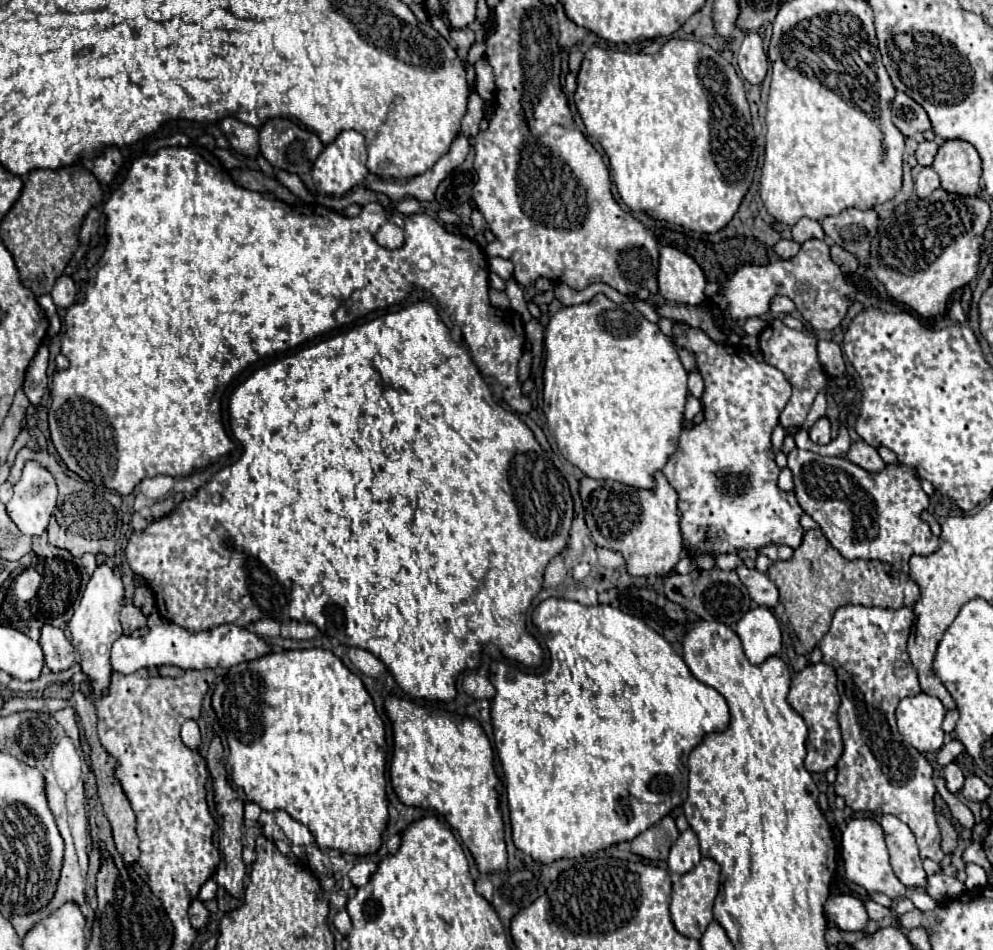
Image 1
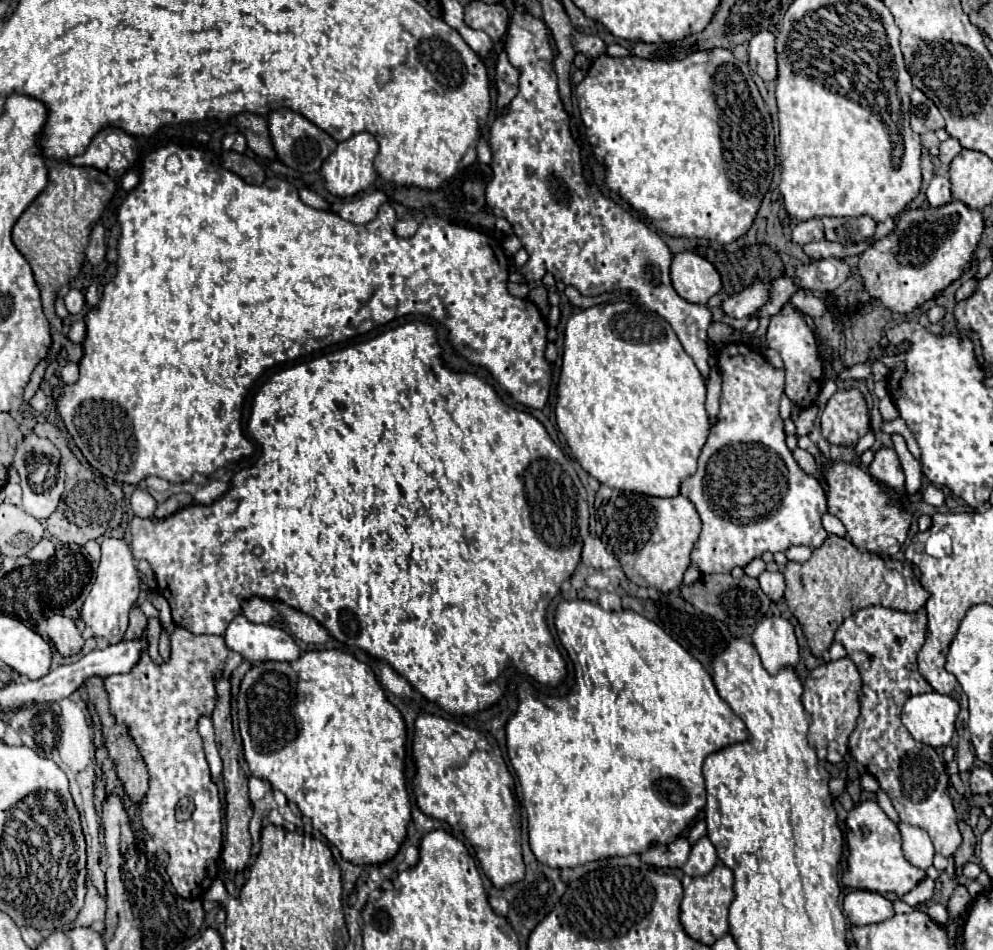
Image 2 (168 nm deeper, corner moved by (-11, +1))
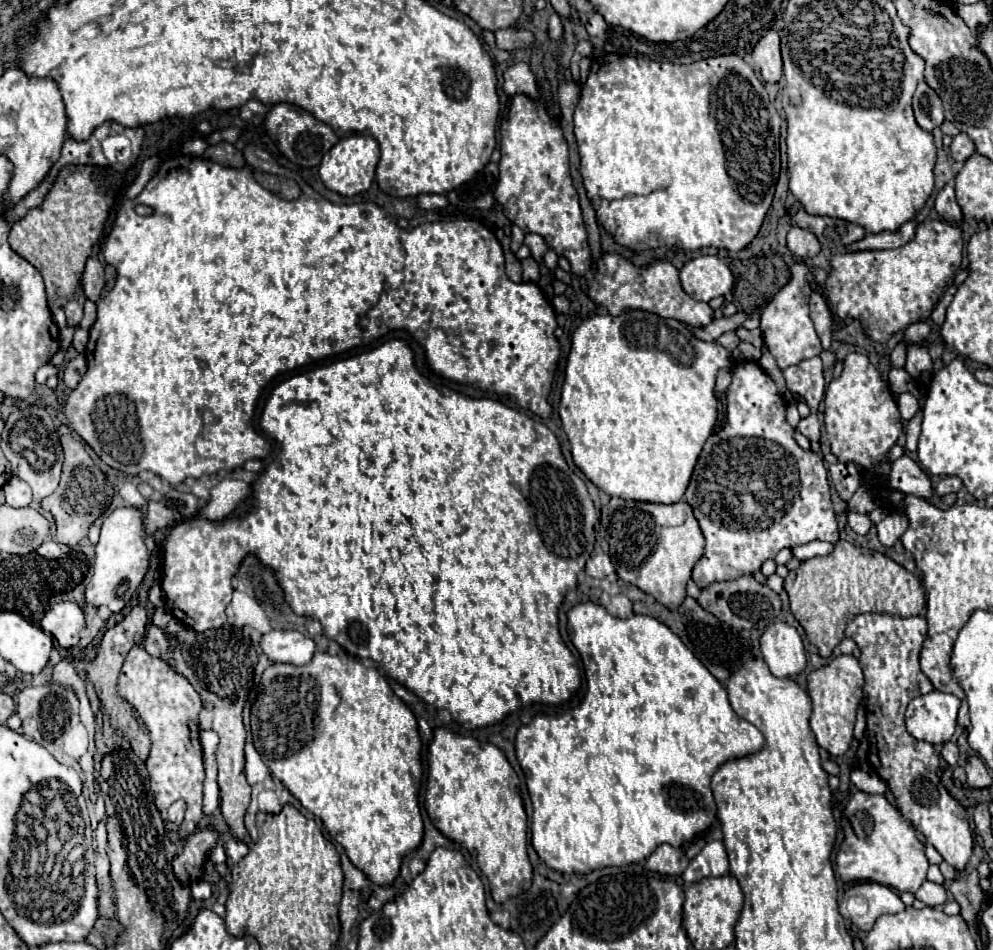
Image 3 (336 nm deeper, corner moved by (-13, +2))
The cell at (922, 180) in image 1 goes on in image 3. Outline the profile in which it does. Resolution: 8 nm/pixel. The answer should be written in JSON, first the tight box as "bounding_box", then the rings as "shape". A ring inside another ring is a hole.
{"bounding_box":[935,184,961,222],"shape":[[[945,184],[939,190],[939,194],[935,198],[935,210],[947,222],[961,222],[961,208],[955,200],[955,192],[953,192],[951,184]]]}

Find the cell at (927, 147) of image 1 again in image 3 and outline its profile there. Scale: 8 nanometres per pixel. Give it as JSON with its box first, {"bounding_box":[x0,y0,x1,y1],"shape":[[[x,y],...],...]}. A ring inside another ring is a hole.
{"bounding_box":[951,134,975,162],"shape":[[[957,134],[953,138],[953,142],[951,142],[951,158],[955,162],[965,162],[973,152],[975,152],[975,146],[969,140],[967,134]]]}

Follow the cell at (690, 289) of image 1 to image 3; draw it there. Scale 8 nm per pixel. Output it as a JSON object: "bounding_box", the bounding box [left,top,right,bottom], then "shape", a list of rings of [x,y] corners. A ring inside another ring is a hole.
{"bounding_box":[679,256,735,302],"shape":[[[699,256],[679,270],[683,290],[701,302],[731,294],[735,278],[727,264],[717,256]]]}

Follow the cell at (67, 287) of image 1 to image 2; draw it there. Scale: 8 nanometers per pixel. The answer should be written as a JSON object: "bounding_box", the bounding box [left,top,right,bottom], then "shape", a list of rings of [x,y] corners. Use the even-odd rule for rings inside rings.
{"bounding_box":[63,289,85,315],"shape":[[[69,289],[69,293],[63,297],[63,301],[71,315],[81,315],[85,311],[85,297],[77,289]]]}

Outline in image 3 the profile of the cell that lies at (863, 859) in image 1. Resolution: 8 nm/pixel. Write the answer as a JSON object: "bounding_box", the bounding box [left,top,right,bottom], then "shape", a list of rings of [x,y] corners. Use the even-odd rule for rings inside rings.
{"bounding_box":[837,792,929,892],"shape":[[[855,792],[847,804],[847,808],[843,810],[845,816],[845,840],[839,848],[837,854],[837,874],[843,882],[877,882],[877,884],[885,884],[891,886],[899,892],[917,892],[917,888],[923,884],[923,880],[927,878],[927,868],[929,862],[925,858],[923,852],[923,844],[917,838],[915,828],[887,802],[885,796],[873,796],[867,792]]]}

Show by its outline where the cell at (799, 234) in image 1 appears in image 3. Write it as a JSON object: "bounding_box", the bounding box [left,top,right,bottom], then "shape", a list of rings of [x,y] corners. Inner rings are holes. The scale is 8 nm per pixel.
{"bounding_box":[787,226,821,258],"shape":[[[793,226],[787,234],[787,248],[797,258],[811,258],[821,250],[821,244],[811,230],[803,230],[799,226]]]}

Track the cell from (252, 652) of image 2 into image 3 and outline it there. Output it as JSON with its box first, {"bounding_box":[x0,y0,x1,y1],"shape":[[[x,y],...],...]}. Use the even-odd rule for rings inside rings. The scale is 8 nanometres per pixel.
{"bounding_box":[259,630,315,664],"shape":[[[271,630],[259,640],[261,650],[271,662],[307,664],[315,654],[315,642],[297,630]]]}

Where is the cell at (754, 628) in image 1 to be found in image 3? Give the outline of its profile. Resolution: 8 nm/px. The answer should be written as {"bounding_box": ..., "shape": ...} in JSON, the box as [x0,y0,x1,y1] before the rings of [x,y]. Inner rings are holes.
{"bounding_box":[759,622,807,678],"shape":[[[787,622],[771,624],[763,632],[759,642],[761,642],[763,658],[773,676],[789,678],[799,674],[805,668],[807,660],[805,660],[801,636]]]}

